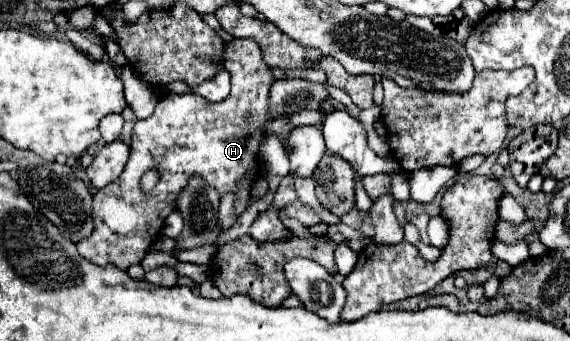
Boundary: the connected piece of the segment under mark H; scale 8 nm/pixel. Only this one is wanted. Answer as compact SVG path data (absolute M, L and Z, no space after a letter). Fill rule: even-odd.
M232 39L230 43L224 43L224 53L220 59L216 59L218 65L222 65L230 75L232 75L232 95L228 95L226 101L222 103L208 103L200 95L176 95L168 93L162 95L154 113L148 119L142 119L134 127L132 135L132 145L130 145L130 159L122 171L122 175L106 185L104 189L94 193L94 207L92 207L92 219L94 219L94 231L88 239L82 239L78 243L78 253L86 257L88 261L104 267L104 265L116 265L118 269L126 271L130 265L140 263L146 255L146 249L156 241L158 231L164 225L164 219L176 211L176 197L178 193L188 185L188 179L192 175L202 177L208 181L210 187L218 191L220 197L226 193L236 193L238 183L244 179L254 181L260 175L260 145L268 135L276 135L284 149L288 149L288 135L292 133L294 125L290 123L288 115L278 115L270 117L270 103L268 103L268 93L276 77L272 75L272 69L264 63L262 59L262 49L258 47L256 41L252 39ZM156 169L160 173L160 179L152 191L142 191L140 189L140 177ZM120 221L130 221L126 231L120 231L122 225Z

